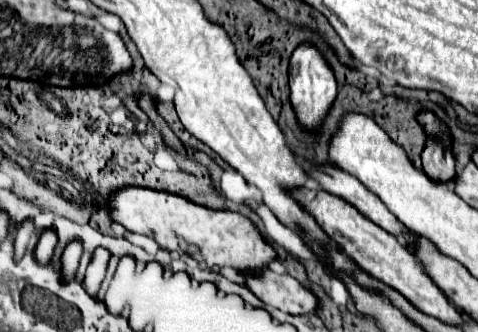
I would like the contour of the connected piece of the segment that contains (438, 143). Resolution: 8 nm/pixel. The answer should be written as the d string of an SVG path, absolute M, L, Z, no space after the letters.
M421 113L417 117L425 127L429 141L423 151L423 171L431 181L449 183L455 179L455 159L451 155L451 137L449 129L435 119L433 113Z

